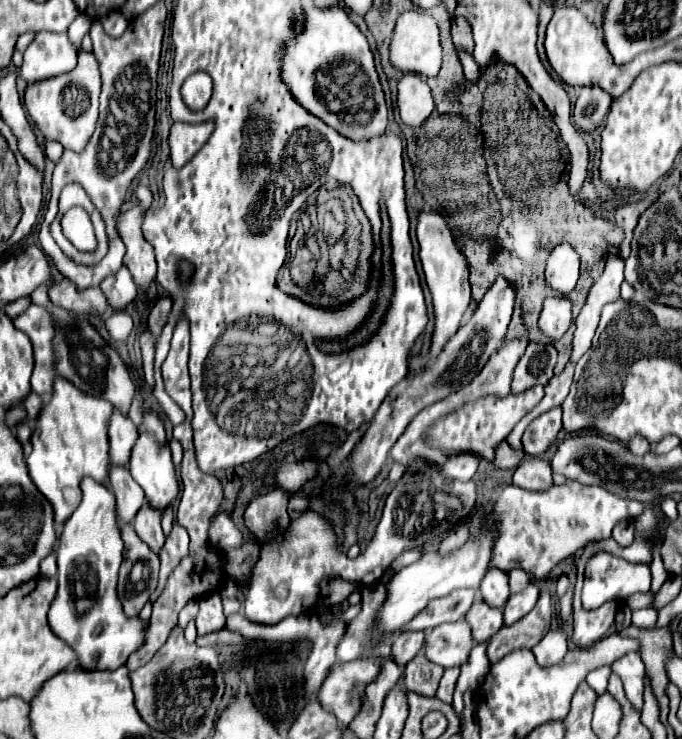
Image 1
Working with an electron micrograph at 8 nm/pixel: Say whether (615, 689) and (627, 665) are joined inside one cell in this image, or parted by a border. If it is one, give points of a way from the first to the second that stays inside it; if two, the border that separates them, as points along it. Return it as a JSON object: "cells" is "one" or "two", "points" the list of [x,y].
{"cells":"two","points":[[613,672],[621,678],[621,681],[624,685],[626,698]]}

